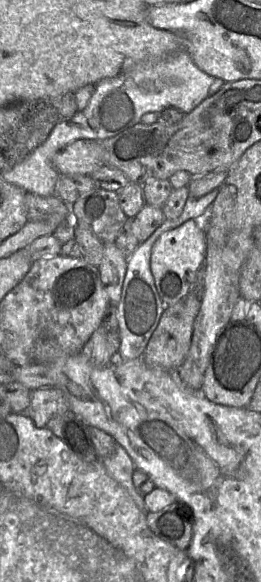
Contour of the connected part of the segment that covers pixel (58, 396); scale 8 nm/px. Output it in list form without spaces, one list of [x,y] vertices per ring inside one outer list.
[[[41,387],[31,393],[30,404],[25,411],[38,427],[46,427],[54,416],[70,410],[65,392],[60,387]]]

